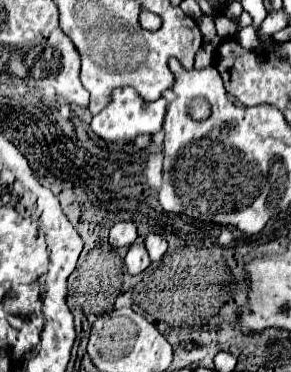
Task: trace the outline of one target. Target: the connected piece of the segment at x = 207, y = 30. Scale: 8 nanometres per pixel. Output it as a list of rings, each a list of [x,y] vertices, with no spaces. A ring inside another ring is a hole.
[[[203,16],[203,18],[199,20],[199,28],[201,28],[201,34],[203,34],[203,38],[211,40],[215,46],[221,42],[221,40],[219,40],[219,36],[215,34],[215,26],[213,26],[213,20],[211,20],[209,16]]]

